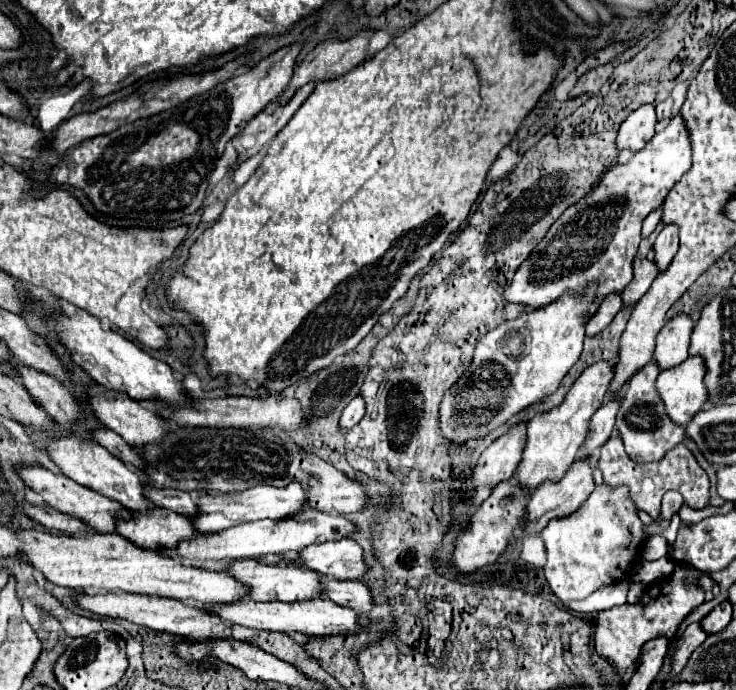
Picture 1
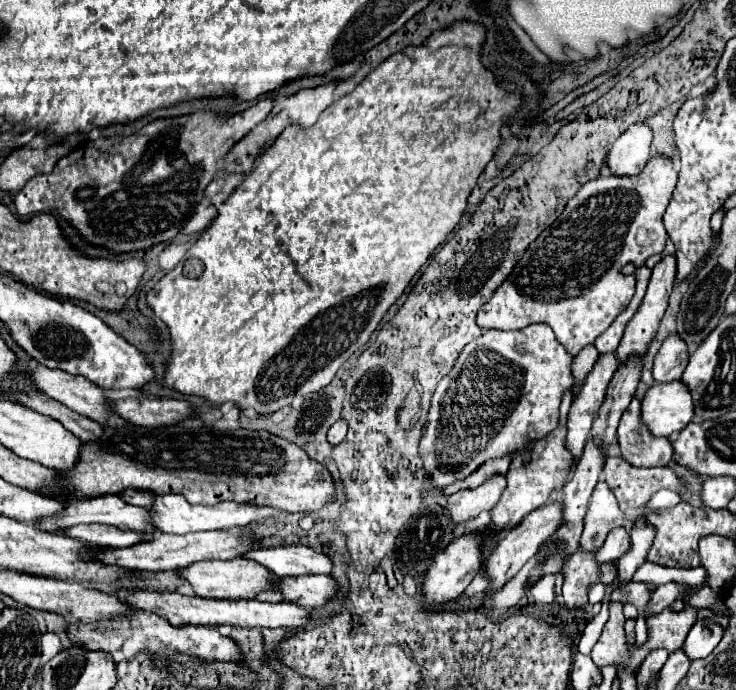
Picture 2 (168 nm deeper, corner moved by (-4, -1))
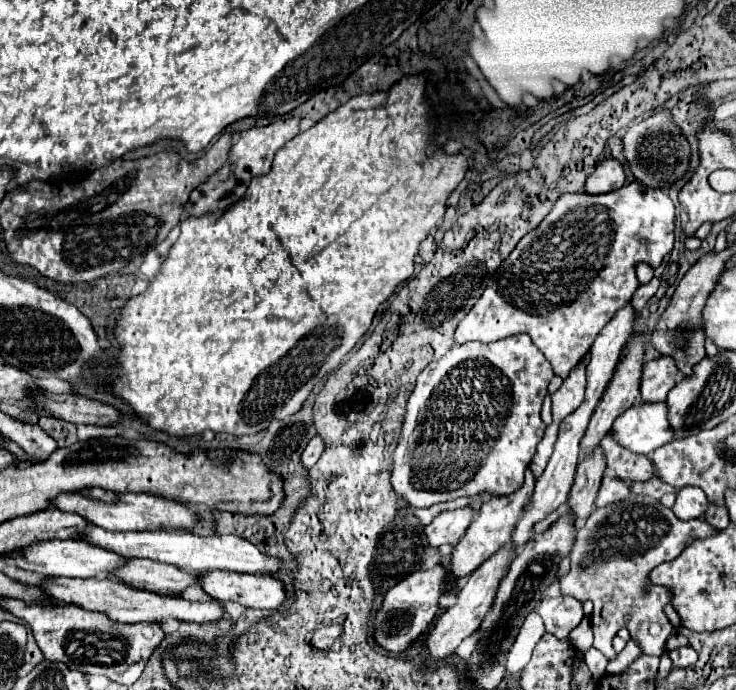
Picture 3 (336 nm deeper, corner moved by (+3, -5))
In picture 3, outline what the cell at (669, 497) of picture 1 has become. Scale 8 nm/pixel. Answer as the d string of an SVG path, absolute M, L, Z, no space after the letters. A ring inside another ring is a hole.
M629 496L621 502L615 502L613 506L597 508L587 518L585 526L577 532L575 546L571 550L571 572L561 578L563 594L575 596L579 600L593 600L595 604L595 648L613 660L611 640L617 636L619 628L627 628L631 634L645 634L645 654L661 656L665 652L665 640L673 630L673 624L663 612L663 606L671 602L671 594L667 588L653 584L649 580L649 572L665 560L675 560L693 540L709 538L715 534L719 534L719 530L713 530L705 518L693 518L685 522L677 518L671 508L665 508L659 504L659 500L649 496Z

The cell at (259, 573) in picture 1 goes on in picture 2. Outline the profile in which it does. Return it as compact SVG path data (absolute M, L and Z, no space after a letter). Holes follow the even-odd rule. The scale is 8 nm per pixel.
M244 558L232 560L200 560L192 566L180 570L180 578L186 580L196 596L202 598L228 598L228 600L242 600L242 598L256 598L262 590L272 590L274 580L268 570L256 566L256 562L244 562Z

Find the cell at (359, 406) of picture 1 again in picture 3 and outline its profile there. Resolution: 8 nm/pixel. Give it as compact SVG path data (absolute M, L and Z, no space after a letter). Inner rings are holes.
M315 436L315 438L307 444L307 448L305 448L303 456L301 456L303 466L309 470L309 468L319 460L319 456L323 454L323 450L325 450L325 440L323 440L321 436Z

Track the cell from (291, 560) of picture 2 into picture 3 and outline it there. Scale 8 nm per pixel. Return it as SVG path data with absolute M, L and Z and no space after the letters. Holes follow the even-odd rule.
M97 526L81 534L81 540L113 550L127 558L151 558L165 564L175 564L181 570L205 572L205 570L231 570L241 574L275 574L281 568L281 560L261 552L255 544L235 534L227 536L197 536L193 532L161 530L161 532L109 532Z

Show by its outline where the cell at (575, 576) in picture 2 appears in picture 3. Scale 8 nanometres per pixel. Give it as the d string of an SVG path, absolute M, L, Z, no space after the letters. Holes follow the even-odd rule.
M569 596L545 598L539 614L549 634L557 638L567 638L569 632L583 620L583 602Z

